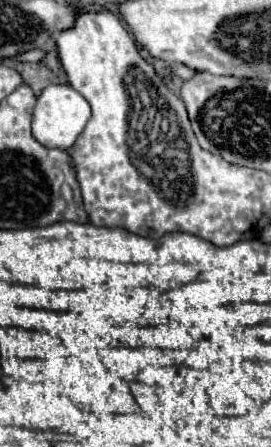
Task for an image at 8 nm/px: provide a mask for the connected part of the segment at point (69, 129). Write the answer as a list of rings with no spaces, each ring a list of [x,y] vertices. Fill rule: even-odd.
[[[50,84],[38,96],[33,111],[32,134],[40,144],[48,148],[70,148],[82,134],[88,118],[90,118],[90,104],[80,92],[76,92],[70,84]]]

